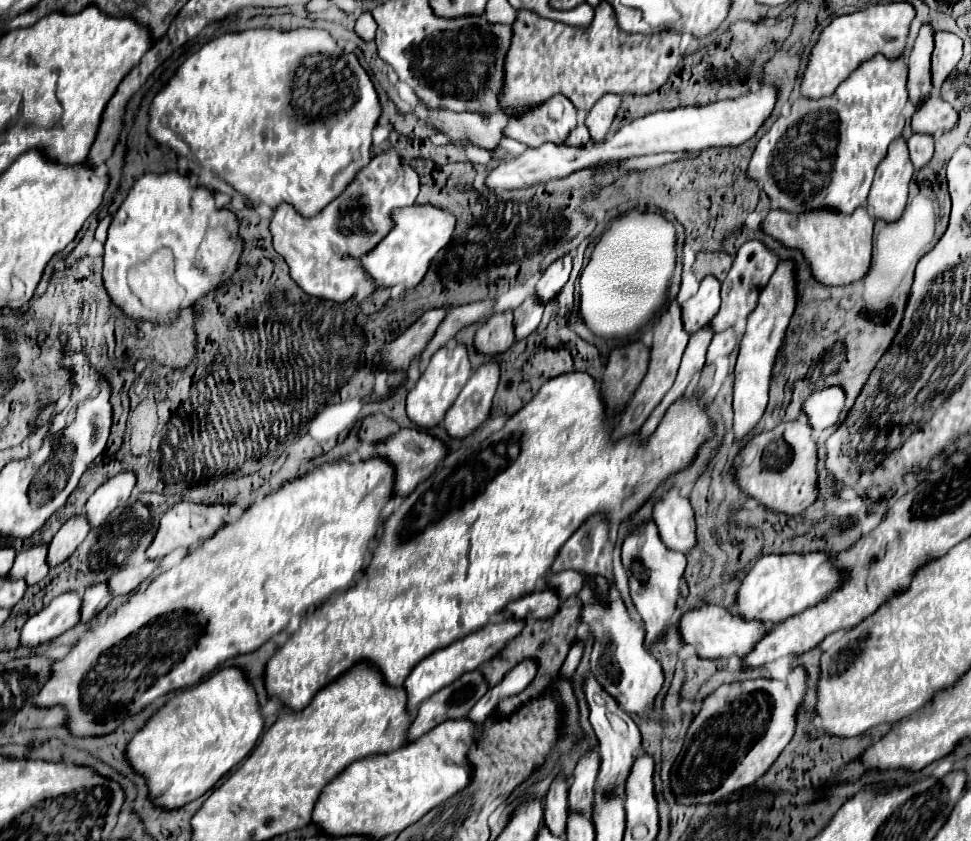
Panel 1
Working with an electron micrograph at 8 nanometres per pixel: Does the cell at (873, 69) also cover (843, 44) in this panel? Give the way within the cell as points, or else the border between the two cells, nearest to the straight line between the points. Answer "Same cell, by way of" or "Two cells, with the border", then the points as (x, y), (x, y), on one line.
Two cells, with the border (836, 90), (865, 61), (869, 61), (869, 59), (877, 55), (882, 55), (887, 59), (898, 59), (903, 56)

